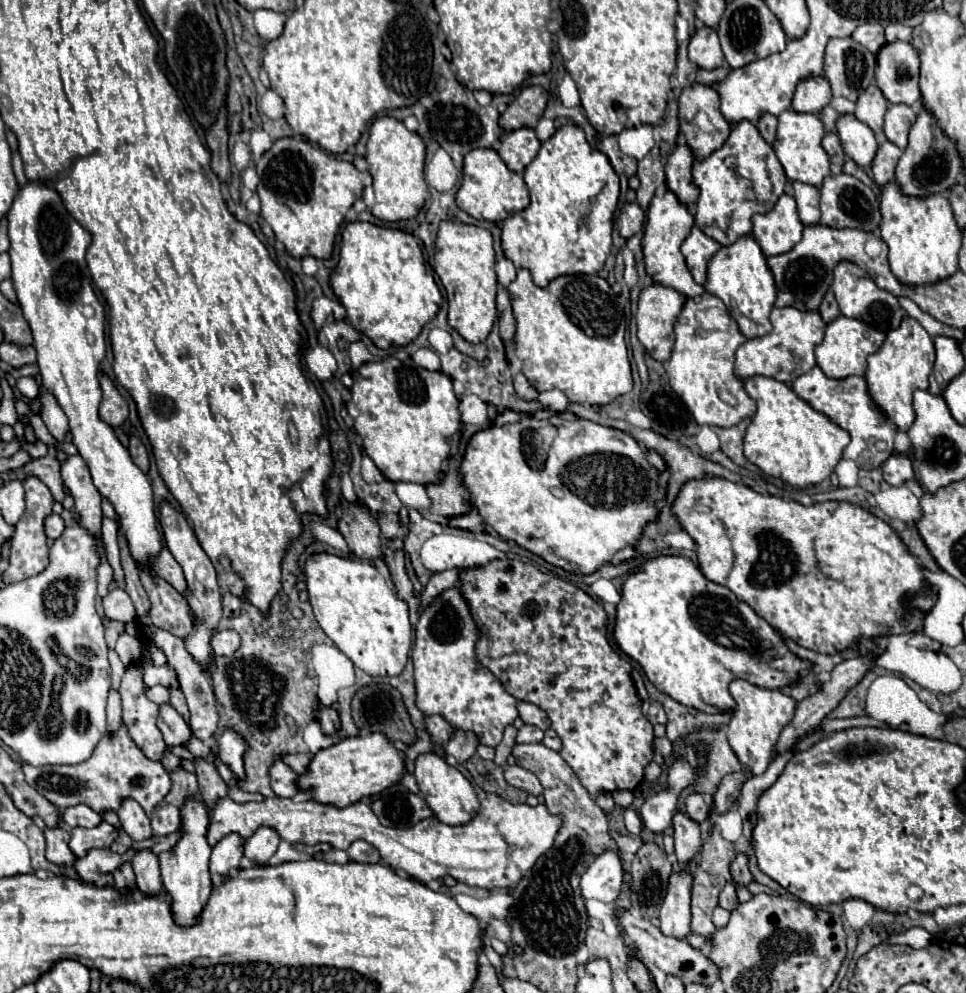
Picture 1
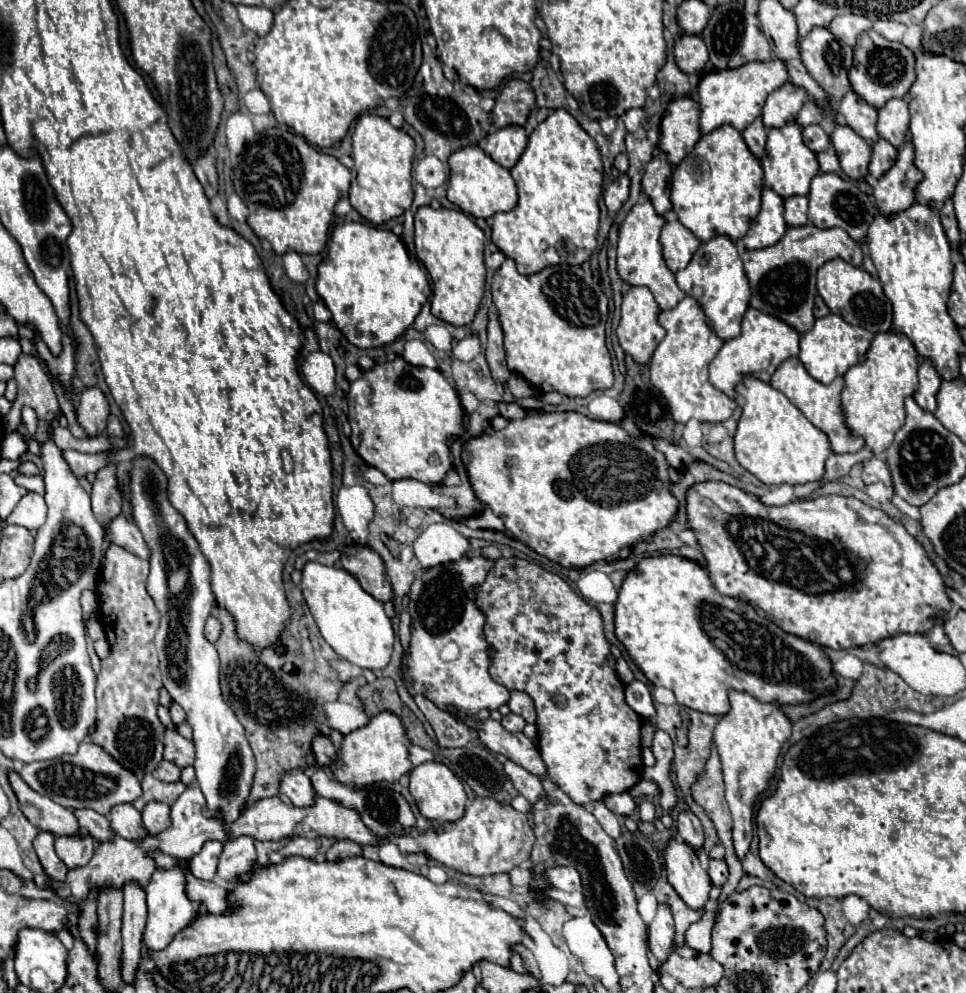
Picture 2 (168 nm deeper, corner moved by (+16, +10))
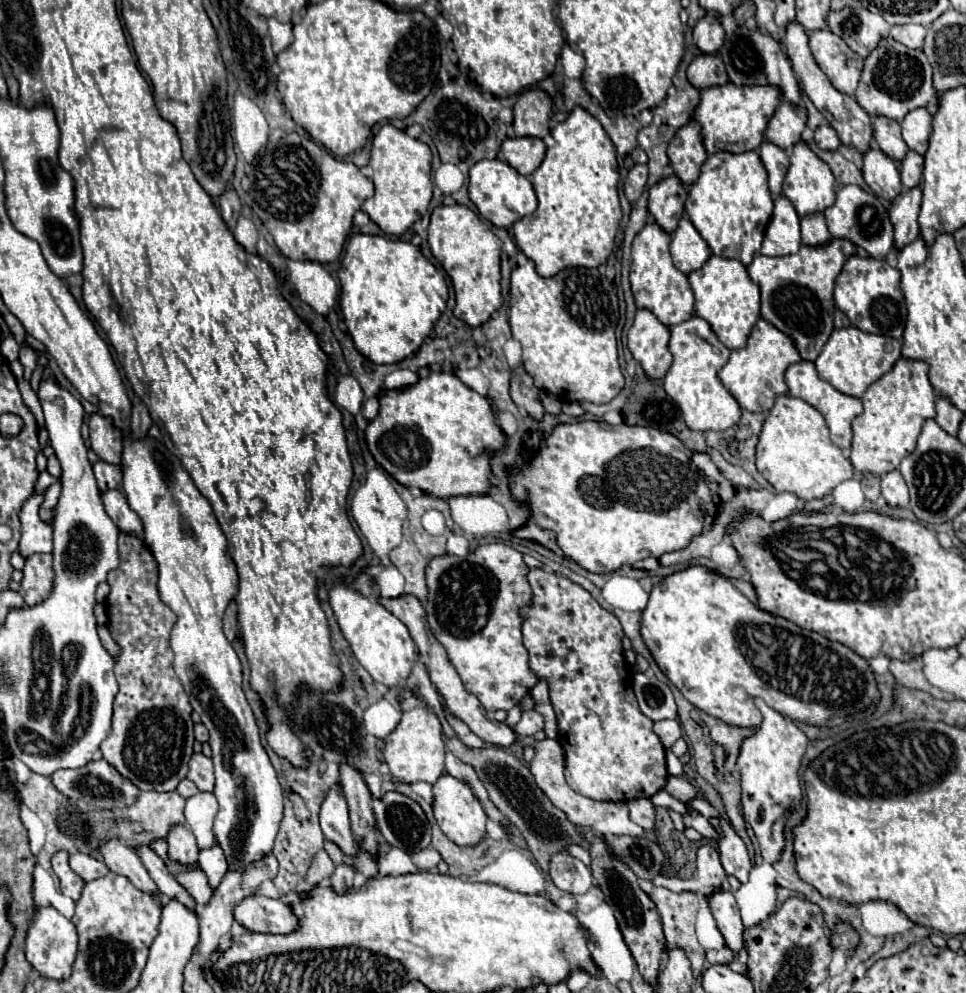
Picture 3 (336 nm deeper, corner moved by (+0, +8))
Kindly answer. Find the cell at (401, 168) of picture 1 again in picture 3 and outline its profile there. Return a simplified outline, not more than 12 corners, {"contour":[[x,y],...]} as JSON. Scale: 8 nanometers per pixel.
{"contour":[[384,124],[361,210],[390,236],[432,200],[428,144]]}

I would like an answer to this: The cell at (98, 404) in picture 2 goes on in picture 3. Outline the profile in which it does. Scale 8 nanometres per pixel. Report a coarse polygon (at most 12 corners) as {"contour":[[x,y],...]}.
{"contour":[[110,418],[88,420],[90,448],[108,464],[122,462],[120,430]]}

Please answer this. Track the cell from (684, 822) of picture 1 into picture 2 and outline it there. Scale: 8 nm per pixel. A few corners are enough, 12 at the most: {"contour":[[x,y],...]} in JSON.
{"contour":[[670,838],[662,854],[668,882],[690,908],[712,886],[696,850]]}

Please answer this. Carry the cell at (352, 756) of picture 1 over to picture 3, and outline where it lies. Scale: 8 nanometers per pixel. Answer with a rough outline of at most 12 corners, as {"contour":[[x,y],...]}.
{"contour":[[426,706],[404,712],[384,738],[394,780],[434,784],[446,744]]}

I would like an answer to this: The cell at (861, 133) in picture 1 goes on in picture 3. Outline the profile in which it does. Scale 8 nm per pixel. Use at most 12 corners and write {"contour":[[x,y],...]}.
{"contour":[[878,148],[864,154],[864,180],[888,202],[902,192],[898,164]]}

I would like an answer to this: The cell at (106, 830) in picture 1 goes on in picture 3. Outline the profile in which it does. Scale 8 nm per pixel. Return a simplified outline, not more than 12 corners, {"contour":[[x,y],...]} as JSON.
{"contour":[[72,854],[70,868],[92,882],[108,866],[88,854]]}

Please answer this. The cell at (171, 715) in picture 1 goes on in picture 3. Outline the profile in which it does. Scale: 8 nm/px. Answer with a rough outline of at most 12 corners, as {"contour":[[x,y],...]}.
{"contour":[[194,754],[188,780],[200,792],[214,790],[214,766],[204,754]]}

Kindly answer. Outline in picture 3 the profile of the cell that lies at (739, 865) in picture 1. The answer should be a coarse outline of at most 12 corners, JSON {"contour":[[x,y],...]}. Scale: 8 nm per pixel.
{"contour":[[760,698],[764,722],[738,756],[742,810],[762,858],[772,826],[802,802],[808,738]]}

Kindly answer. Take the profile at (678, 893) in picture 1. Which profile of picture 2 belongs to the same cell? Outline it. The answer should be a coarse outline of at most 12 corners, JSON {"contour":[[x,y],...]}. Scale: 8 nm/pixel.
{"contour":[[668,904],[648,926],[654,962],[664,962],[674,946],[674,924]]}

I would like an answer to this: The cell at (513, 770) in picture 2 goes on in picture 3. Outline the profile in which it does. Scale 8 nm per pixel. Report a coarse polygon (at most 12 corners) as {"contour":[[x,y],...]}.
{"contour":[[536,744],[536,784],[574,824],[642,836],[626,802],[596,802],[564,780],[564,750]]}

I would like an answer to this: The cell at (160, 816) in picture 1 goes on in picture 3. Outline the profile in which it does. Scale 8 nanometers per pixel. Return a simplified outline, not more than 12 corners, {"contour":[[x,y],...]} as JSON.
{"contour":[[186,826],[168,834],[168,858],[198,864],[198,846]]}

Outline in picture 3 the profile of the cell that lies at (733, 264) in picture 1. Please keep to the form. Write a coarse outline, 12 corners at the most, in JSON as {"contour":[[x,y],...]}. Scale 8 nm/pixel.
{"contour":[[738,260],[688,274],[694,314],[726,348],[744,348],[760,288]]}

